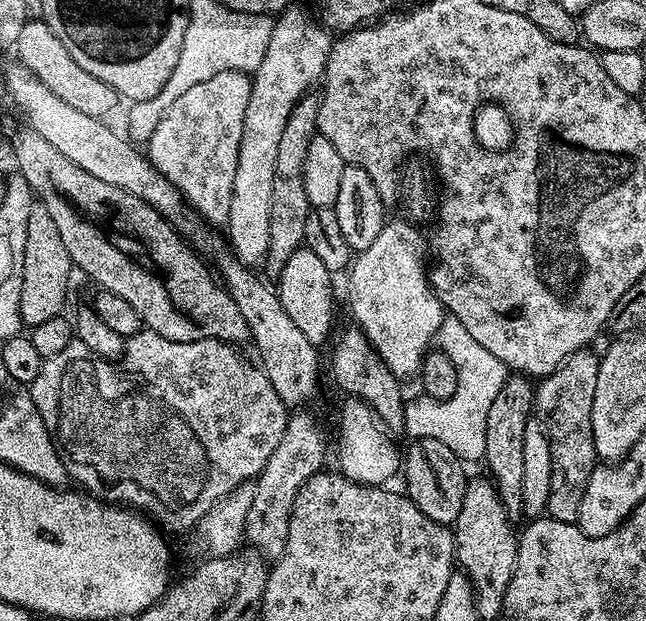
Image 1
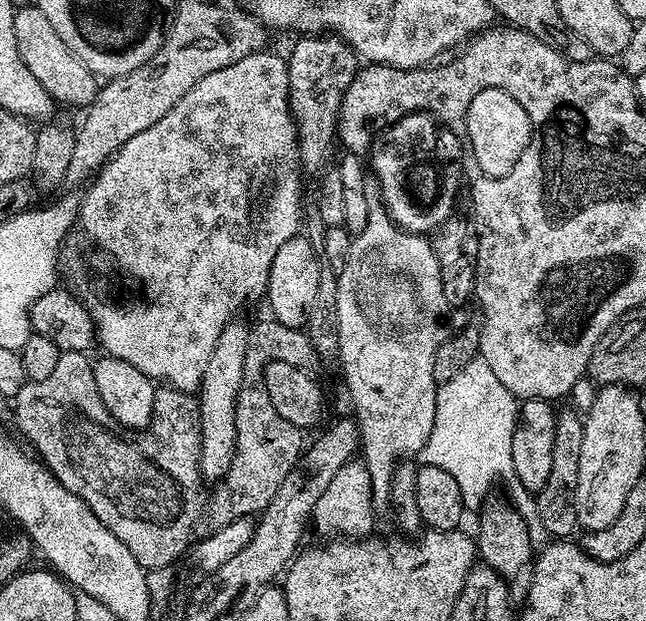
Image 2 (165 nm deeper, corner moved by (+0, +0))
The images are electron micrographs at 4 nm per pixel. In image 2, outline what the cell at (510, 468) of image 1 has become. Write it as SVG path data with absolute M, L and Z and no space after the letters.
M504 498L503 500L487 499L479 514L480 533L475 533L474 536L479 557L487 567L493 568L499 574L502 582L506 582L513 605L523 605L526 594L530 590L534 563L534 547L527 524L518 509Z

